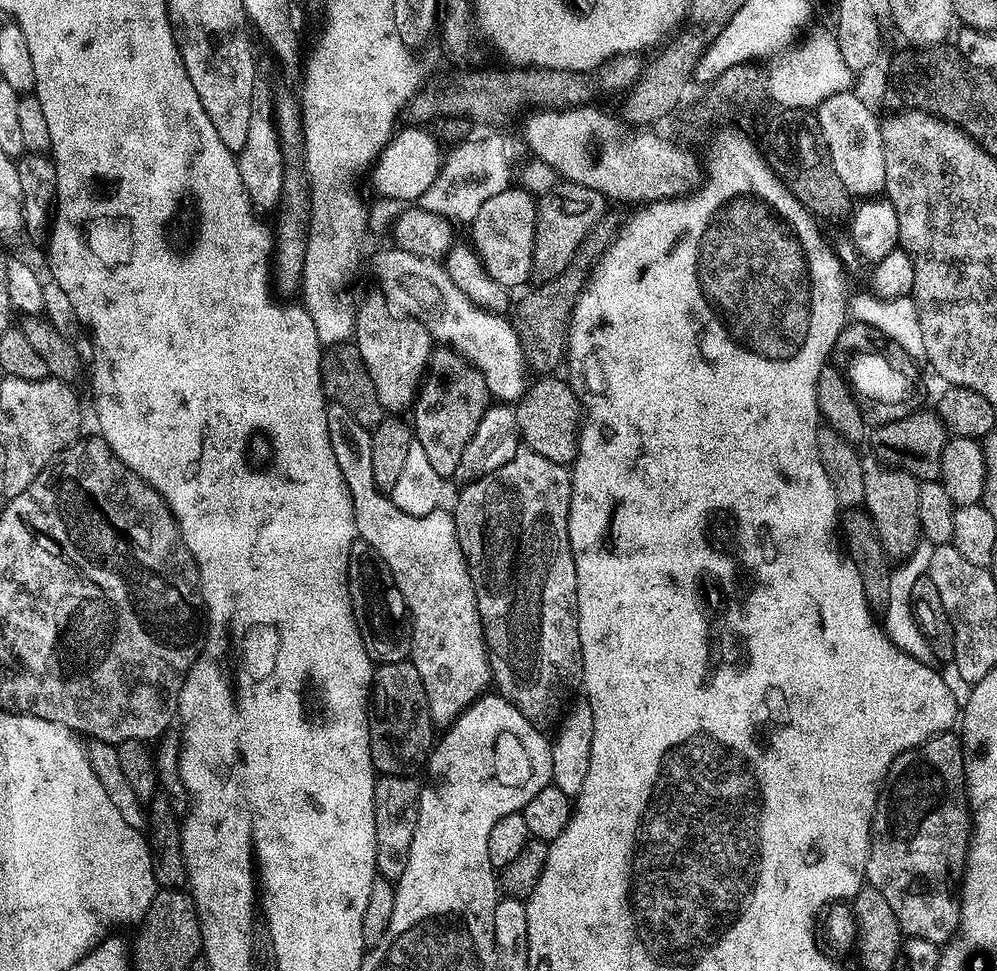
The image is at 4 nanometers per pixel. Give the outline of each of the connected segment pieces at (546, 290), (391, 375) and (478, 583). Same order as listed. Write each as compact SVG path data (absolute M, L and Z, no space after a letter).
M620 210L605 211L604 217L596 223L594 230L586 234L582 246L574 254L570 266L562 274L544 284L536 284L533 292L528 292L516 308L514 323L520 344L524 347L527 367L536 374L552 374L556 367L563 365L568 351L568 325L572 323L572 312L576 309L578 298L583 294L590 279L590 273L604 259L608 248L620 236L625 225L624 214Z
M380 290L370 293L364 301L359 301L354 343L358 354L362 354L362 362L366 362L366 370L370 370L374 391L378 393L378 402L382 402L385 413L400 414L403 408L408 410L413 407L434 341L421 320L407 314L392 316L391 311L393 309L389 301Z
M521 450L506 462L506 466L498 466L494 474L486 474L477 480L467 481L463 485L460 497L456 500L456 508L451 509L456 523L458 542L462 546L462 554L468 563L468 573L474 582L474 598L478 602L478 614L484 631L484 645L488 651L488 665L492 671L491 683L495 691L509 700L514 707L537 728L547 729L547 724L555 725L561 719L568 695L579 689L582 684L582 646L578 638L578 618L576 617L576 567L574 554L570 550L570 534L568 533L568 511L572 497L572 478L569 469L562 464L550 462L550 458L542 458L542 454Z

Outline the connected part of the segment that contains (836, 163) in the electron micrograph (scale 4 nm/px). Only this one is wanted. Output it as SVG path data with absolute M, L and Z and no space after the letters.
M850 92L833 93L814 109L814 124L842 186L856 198L870 198L883 193L886 182L886 158L881 121L877 113L865 107L865 99Z

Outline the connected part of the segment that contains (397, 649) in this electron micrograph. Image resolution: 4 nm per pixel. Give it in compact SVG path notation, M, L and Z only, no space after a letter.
M359 538L350 546L348 593L366 654L370 654L373 665L409 659L412 654L412 625L402 590L398 590L394 574L390 574L390 566L382 562L382 554Z

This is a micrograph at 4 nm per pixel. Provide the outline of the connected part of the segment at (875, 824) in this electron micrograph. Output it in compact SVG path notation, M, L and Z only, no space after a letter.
M949 730L939 732L936 736L931 736L924 744L919 744L917 748L912 748L908 752L903 752L900 757L893 762L888 768L888 776L885 778L880 789L880 798L876 801L876 815L872 817L872 845L868 851L868 867L866 869L866 880L871 887L878 890L878 894L882 894L882 898L886 898L886 902L890 902L890 910L894 910L894 914L900 923L900 931L905 937L913 936L914 938L926 938L926 942L934 942L941 946L947 945L959 933L960 930L960 889L964 878L964 870L968 866L968 849L972 842L972 814L968 807L968 787L964 781L964 746L961 737L955 731Z

